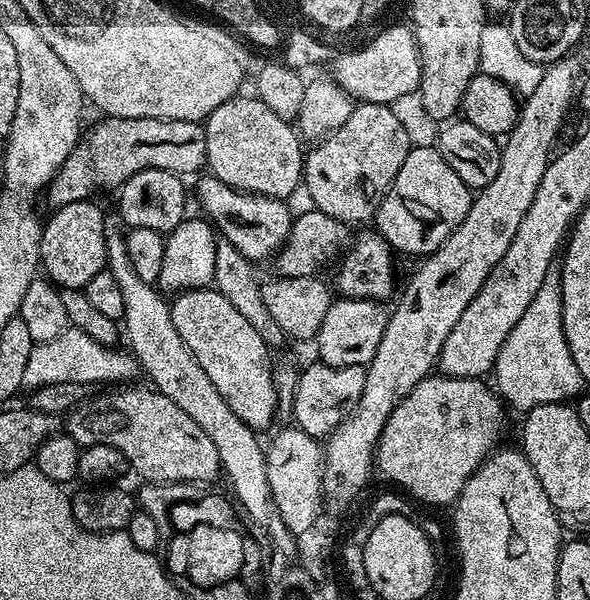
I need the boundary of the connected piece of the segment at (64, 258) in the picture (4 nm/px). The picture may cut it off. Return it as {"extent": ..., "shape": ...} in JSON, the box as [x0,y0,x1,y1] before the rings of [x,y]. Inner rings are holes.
{"extent":[41,200,106,289],"shape":[[[96,200],[58,205],[41,230],[41,264],[44,276],[61,289],[84,289],[94,275],[106,268],[105,215]]]}

